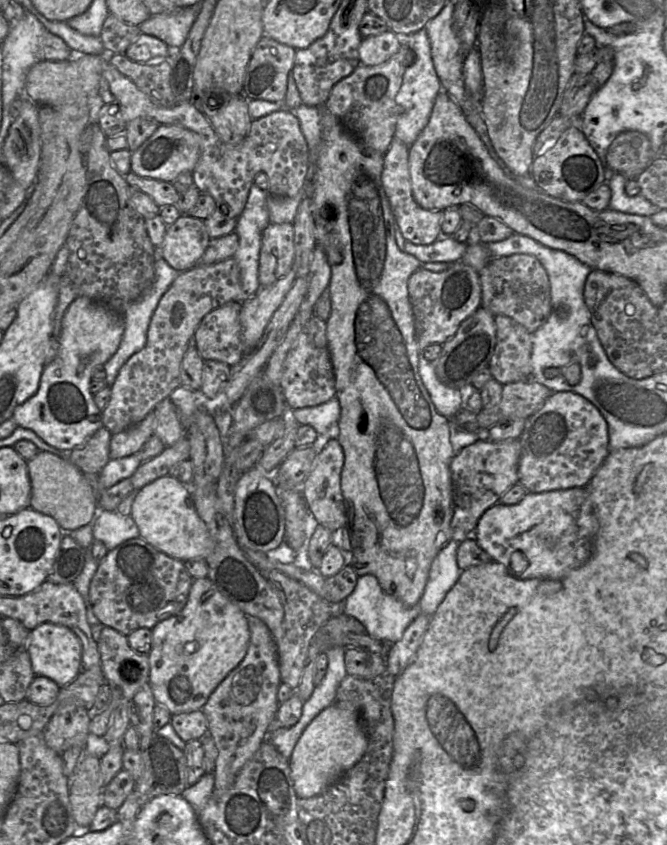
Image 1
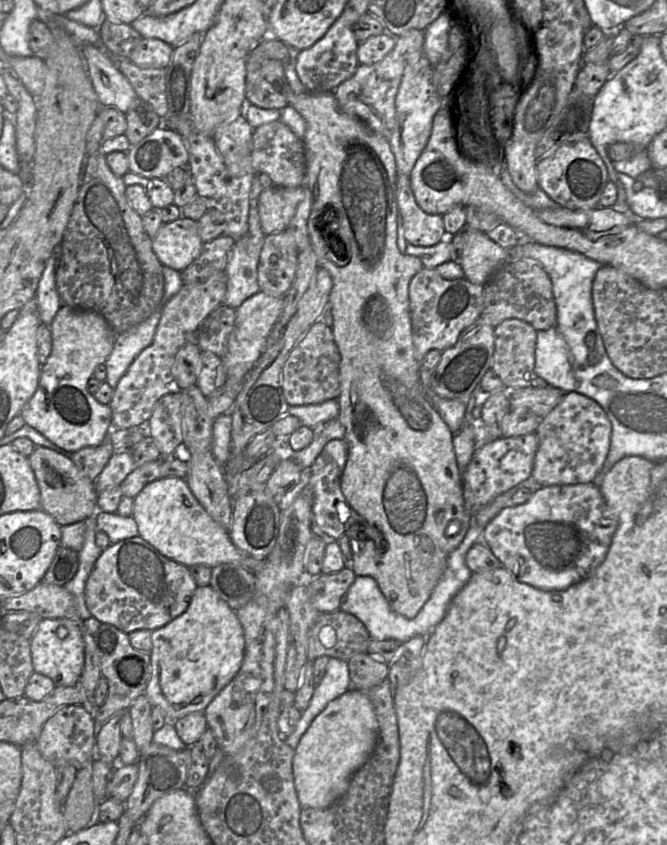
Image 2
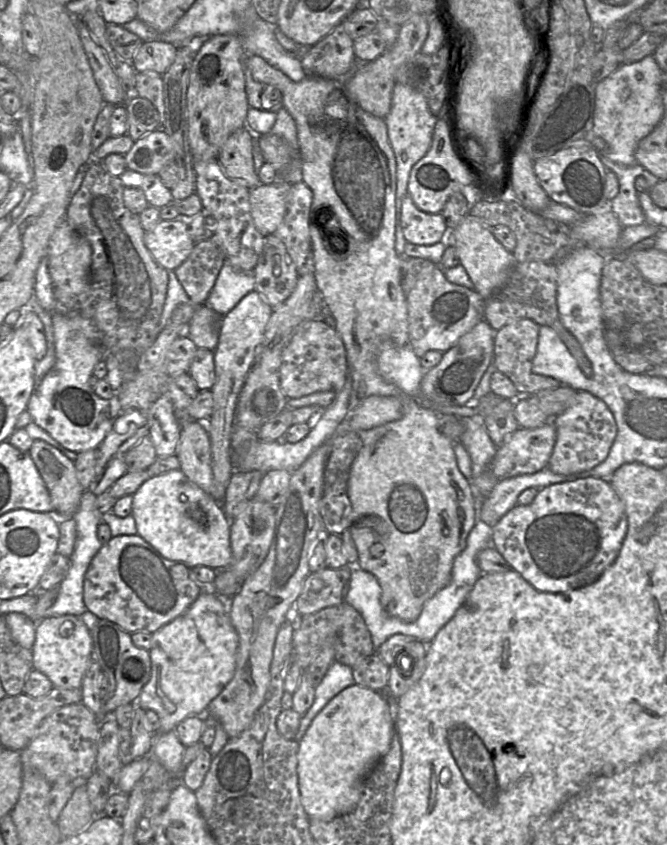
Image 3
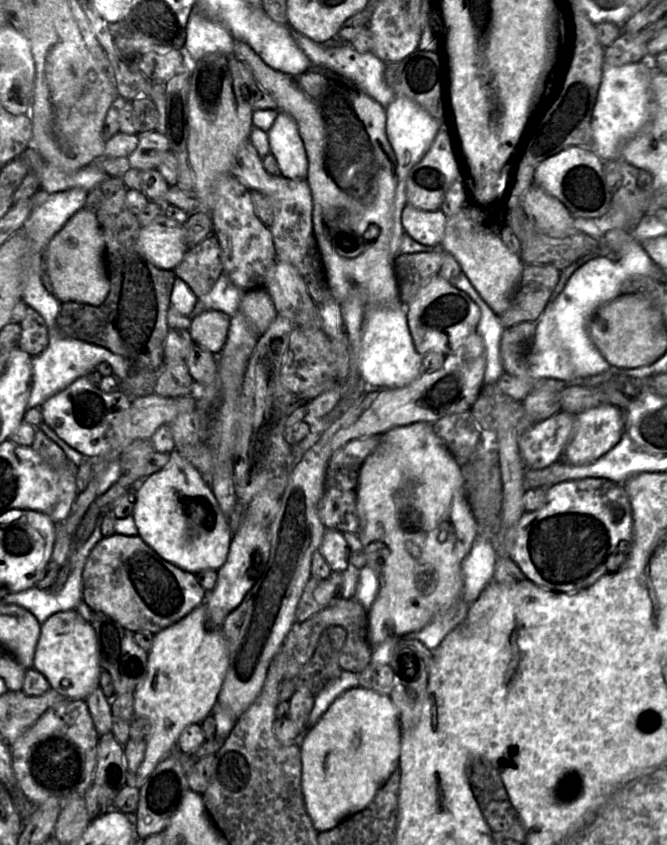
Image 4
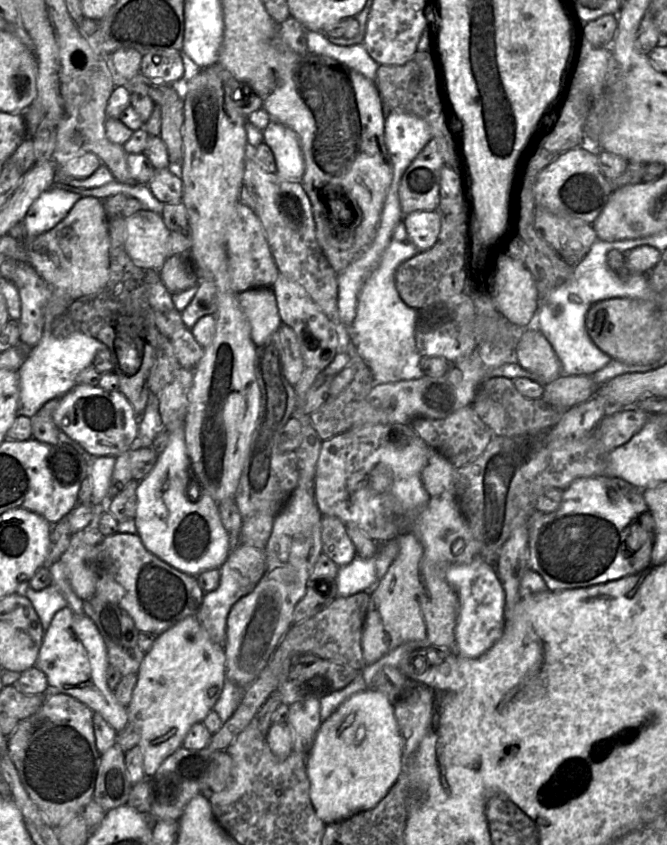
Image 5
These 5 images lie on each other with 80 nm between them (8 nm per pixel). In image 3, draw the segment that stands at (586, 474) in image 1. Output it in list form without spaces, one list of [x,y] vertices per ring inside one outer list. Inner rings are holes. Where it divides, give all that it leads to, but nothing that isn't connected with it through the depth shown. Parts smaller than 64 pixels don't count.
[[[578,391],[574,403],[563,413],[550,418],[556,428],[556,441],[547,467],[561,475],[579,474],[599,465],[608,456],[609,450],[617,434],[614,416],[607,405],[588,392]]]

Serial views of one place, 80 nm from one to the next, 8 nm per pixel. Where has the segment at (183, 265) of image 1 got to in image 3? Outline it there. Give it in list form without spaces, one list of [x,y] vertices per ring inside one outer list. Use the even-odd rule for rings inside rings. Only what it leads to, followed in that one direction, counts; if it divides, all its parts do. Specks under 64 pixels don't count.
[[[184,218],[161,220],[156,227],[145,234],[145,244],[152,256],[167,270],[175,270],[192,252],[195,242],[188,232],[188,224]]]

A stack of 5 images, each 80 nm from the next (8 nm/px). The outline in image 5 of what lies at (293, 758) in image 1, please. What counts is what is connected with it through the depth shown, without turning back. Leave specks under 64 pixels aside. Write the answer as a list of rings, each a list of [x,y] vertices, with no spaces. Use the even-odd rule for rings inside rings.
[[[368,688],[345,700],[321,723],[305,757],[310,800],[325,823],[374,808],[403,770],[404,741],[394,705],[383,692]]]

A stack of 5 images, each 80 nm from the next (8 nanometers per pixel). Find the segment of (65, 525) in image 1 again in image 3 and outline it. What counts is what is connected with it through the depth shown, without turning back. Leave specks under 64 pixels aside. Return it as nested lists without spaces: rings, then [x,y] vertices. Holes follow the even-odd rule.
[[[33,440],[29,455],[49,492],[56,517],[73,518],[84,492],[74,462],[42,440]]]

